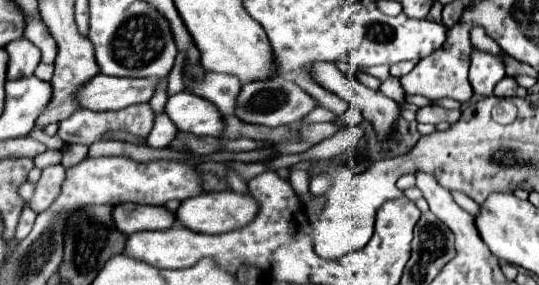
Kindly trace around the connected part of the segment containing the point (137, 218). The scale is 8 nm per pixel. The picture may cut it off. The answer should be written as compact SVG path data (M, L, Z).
M123 203L113 209L113 223L123 235L149 229L169 229L175 223L175 215L165 207Z

